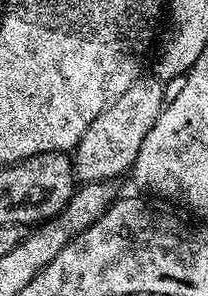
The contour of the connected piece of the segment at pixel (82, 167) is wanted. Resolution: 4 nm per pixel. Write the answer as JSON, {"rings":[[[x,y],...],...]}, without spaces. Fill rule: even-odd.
{"rings":[[[142,75],[123,91],[99,115],[95,115],[95,123],[83,131],[83,139],[79,139],[77,148],[72,150],[71,160],[73,172],[78,182],[113,181],[120,173],[128,174],[132,170],[135,159],[139,155],[139,147],[143,147],[143,139],[151,127],[161,120],[161,110],[167,104],[166,86],[152,75]]]}

